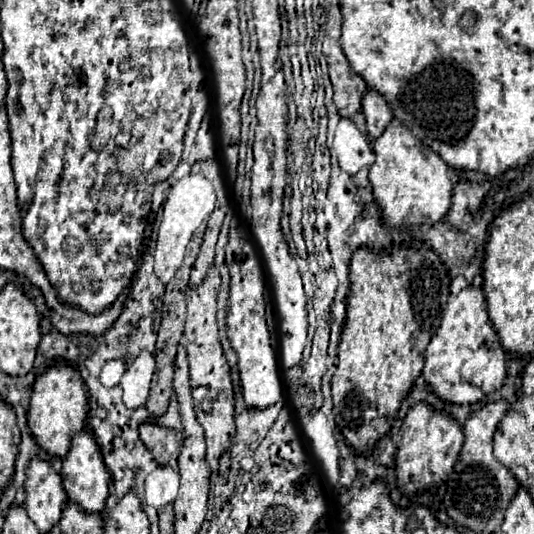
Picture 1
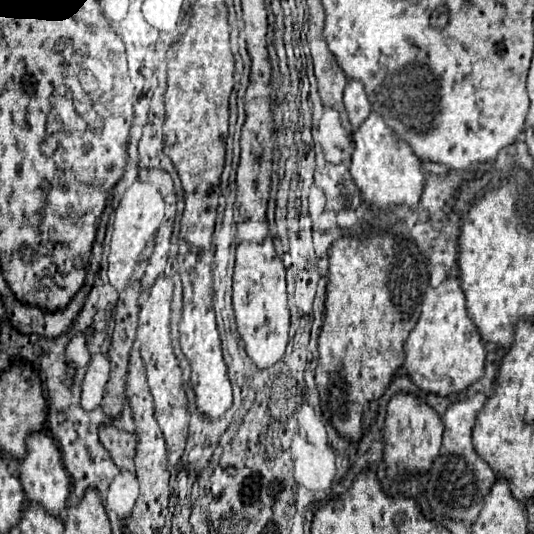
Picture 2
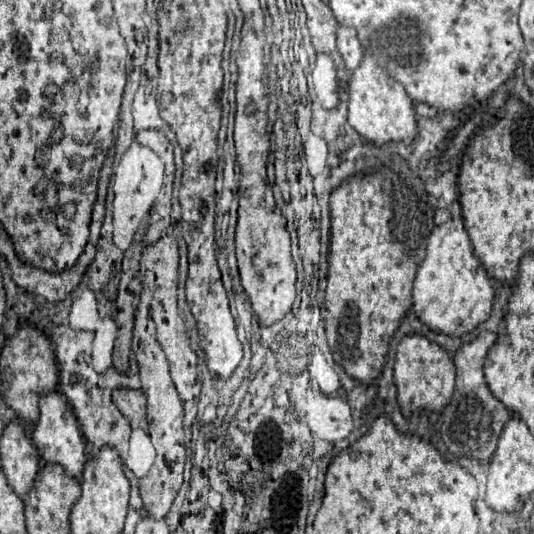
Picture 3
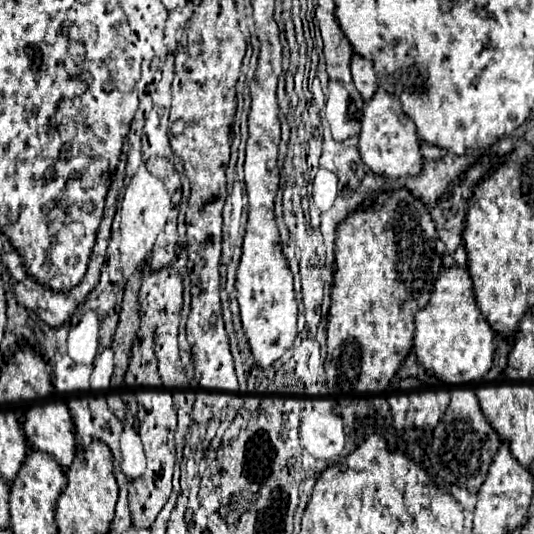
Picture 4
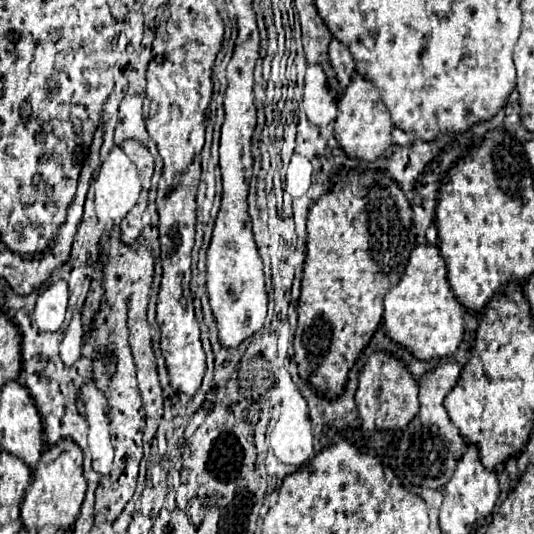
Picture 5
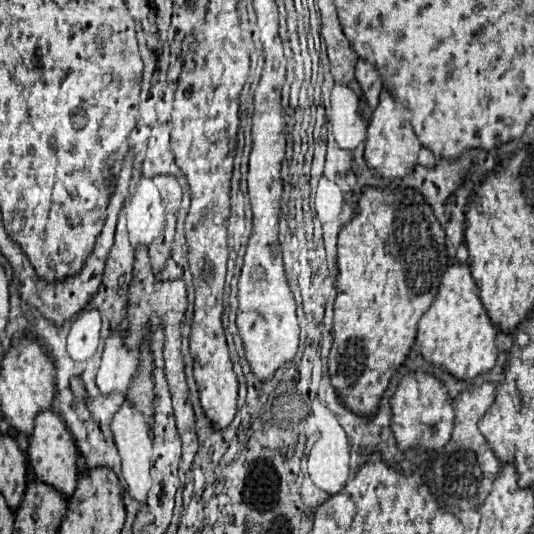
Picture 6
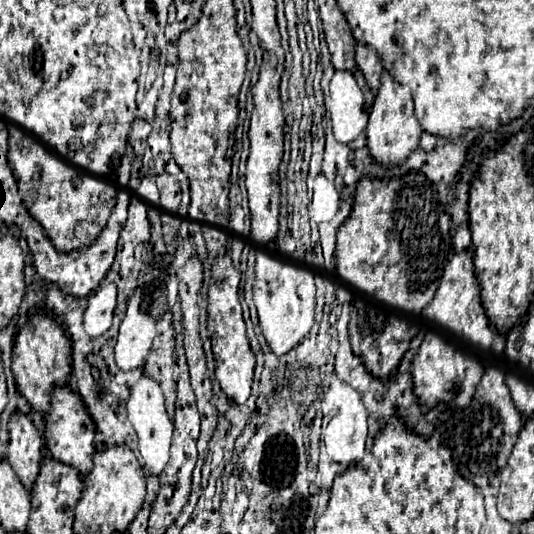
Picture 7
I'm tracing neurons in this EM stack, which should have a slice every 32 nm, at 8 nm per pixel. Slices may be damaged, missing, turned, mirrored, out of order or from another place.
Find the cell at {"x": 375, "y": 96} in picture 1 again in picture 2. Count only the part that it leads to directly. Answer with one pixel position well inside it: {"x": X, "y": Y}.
{"x": 359, "y": 107}

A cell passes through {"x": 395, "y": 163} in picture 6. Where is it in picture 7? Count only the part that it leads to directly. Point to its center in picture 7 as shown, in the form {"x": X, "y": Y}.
{"x": 393, "y": 133}

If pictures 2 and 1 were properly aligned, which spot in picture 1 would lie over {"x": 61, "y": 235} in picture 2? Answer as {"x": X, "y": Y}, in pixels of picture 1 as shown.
{"x": 107, "y": 230}

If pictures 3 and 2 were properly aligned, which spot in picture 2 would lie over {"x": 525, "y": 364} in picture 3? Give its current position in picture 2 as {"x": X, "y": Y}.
{"x": 513, "y": 426}

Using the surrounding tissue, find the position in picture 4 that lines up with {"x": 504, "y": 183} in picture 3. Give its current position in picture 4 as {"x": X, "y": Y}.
{"x": 511, "y": 234}

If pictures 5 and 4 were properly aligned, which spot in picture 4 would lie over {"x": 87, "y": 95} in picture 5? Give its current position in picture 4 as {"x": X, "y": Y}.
{"x": 110, "y": 114}

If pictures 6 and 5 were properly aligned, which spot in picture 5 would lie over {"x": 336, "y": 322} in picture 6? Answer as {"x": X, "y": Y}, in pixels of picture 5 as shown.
{"x": 303, "y": 297}

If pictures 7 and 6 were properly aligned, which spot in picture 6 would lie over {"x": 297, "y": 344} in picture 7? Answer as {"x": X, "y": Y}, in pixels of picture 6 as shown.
{"x": 280, "y": 373}

